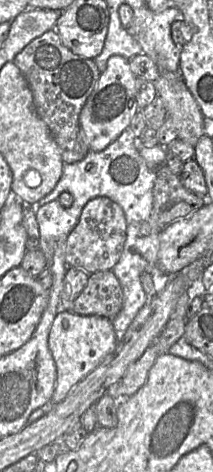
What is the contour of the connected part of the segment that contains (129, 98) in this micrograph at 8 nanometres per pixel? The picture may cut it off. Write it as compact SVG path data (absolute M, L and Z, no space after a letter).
M119 55L111 56L107 61L106 70L100 74L80 114L80 126L90 151L103 151L129 128L134 115L139 111L135 98L135 84L136 76L131 69L130 60Z

